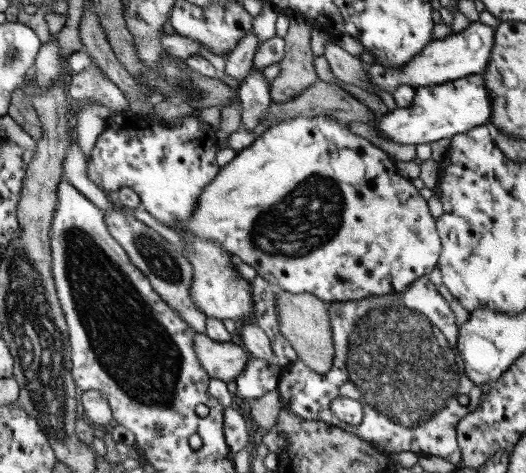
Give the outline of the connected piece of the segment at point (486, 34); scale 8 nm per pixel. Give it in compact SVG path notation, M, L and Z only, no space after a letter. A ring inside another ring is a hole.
M470 22L466 28L458 33L450 33L441 39L430 40L414 57L411 57L399 68L387 68L383 65L371 63L367 67L366 74L370 84L382 92L392 94L400 85L416 88L428 88L455 81L471 74L481 74L489 53L493 46L494 27L488 27L483 23Z

